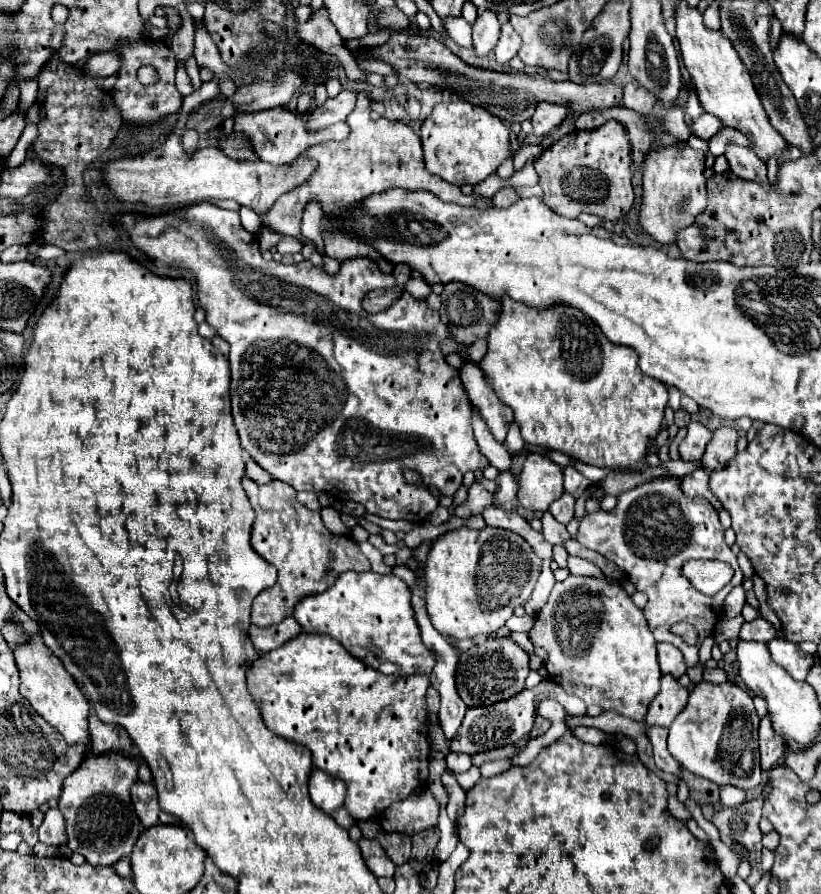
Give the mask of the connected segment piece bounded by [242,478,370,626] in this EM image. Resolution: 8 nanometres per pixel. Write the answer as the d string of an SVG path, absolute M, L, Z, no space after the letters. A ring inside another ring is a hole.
M250 478L242 480L242 488L256 510L252 526L252 548L278 570L278 580L270 590L264 590L252 604L252 624L270 626L292 616L294 606L312 594L326 590L326 582L334 582L342 572L368 572L370 562L360 552L358 544L348 536L332 536L320 514L296 502L296 490L280 480L258 484ZM330 568L330 572L326 572ZM316 582L316 584L310 584Z

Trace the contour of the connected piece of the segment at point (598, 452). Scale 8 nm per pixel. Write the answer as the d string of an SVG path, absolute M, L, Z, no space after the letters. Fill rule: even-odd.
M502 296L498 322L490 328L486 340L488 352L480 368L498 398L514 410L514 420L522 428L524 442L548 446L550 450L600 468L638 468L644 462L652 438L660 432L668 390L662 382L642 376L638 354L632 348L610 344L584 312L570 306L532 308L508 296Z

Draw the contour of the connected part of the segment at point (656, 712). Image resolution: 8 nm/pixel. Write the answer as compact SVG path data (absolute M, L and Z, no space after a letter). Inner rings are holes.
M674 676L660 678L660 692L650 702L650 710L646 714L648 726L664 726L668 728L672 720L682 712L688 700L688 688L674 680Z

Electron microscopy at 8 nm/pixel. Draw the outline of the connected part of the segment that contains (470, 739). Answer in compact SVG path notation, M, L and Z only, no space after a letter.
M542 680L536 688L522 690L516 696L502 700L498 704L490 704L490 706L482 706L482 708L468 708L460 730L456 732L454 740L450 742L450 750L474 756L478 752L494 750L494 748L500 748L506 744L514 744L520 738L526 738L534 724L538 702L548 698L548 694L562 694L562 688L554 680Z

